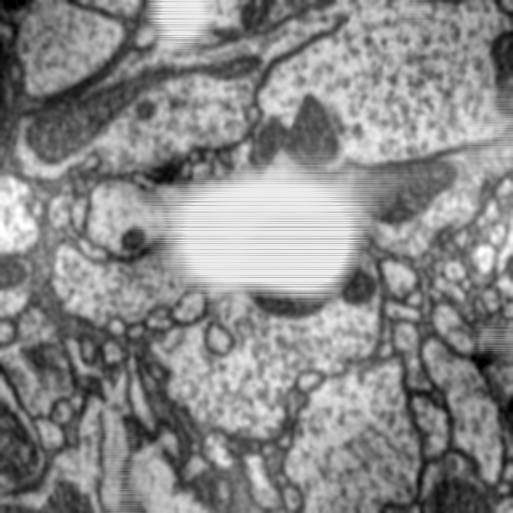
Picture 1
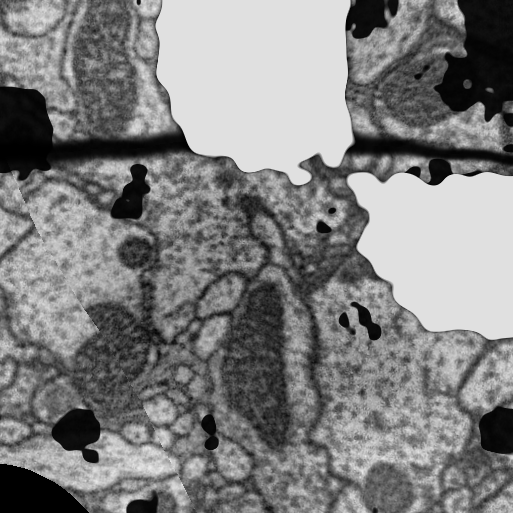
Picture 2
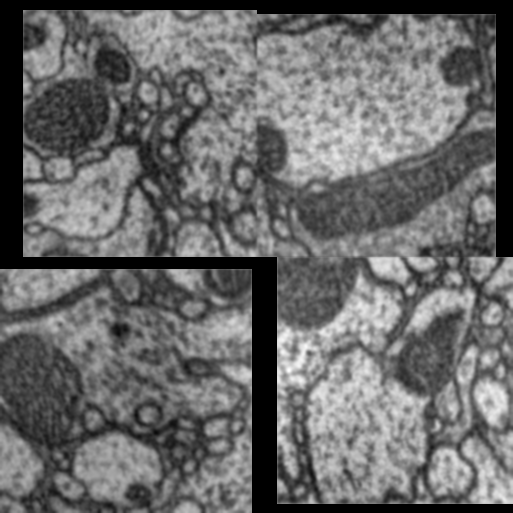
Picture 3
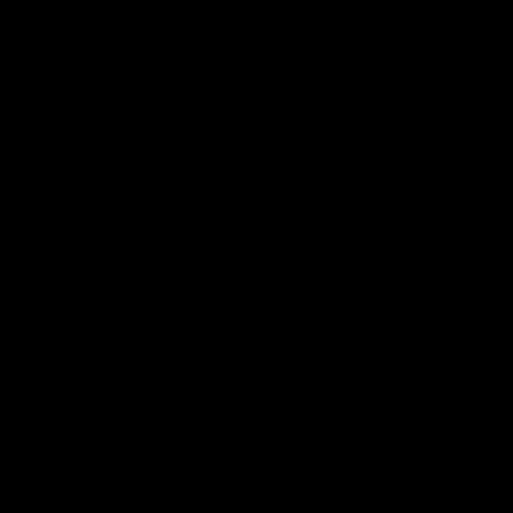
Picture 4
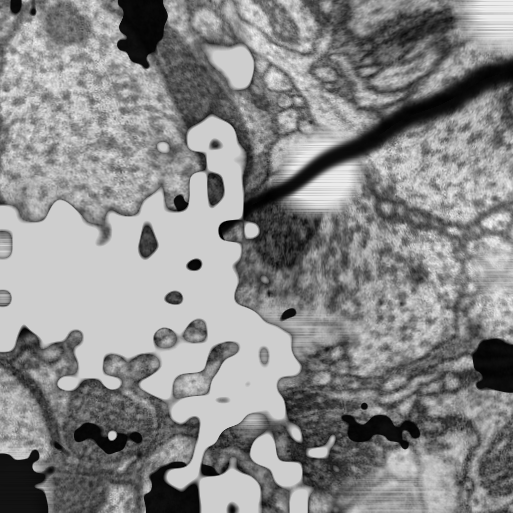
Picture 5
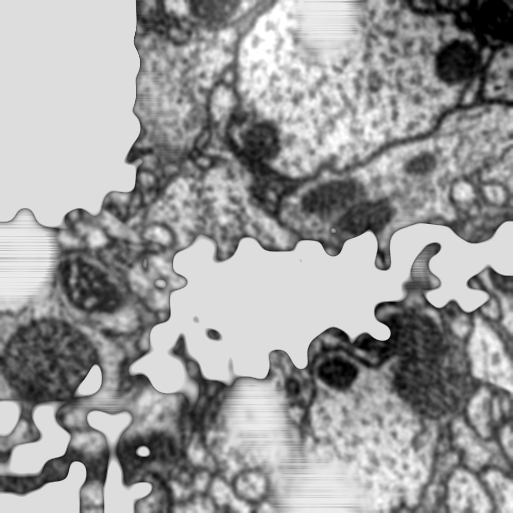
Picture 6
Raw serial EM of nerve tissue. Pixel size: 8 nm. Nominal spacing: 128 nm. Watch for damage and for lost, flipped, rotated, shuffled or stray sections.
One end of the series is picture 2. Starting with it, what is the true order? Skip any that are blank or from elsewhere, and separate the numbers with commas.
2, 6, 3, 5, 1

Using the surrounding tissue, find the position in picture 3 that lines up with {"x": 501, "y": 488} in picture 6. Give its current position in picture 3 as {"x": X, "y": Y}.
{"x": 488, "y": 478}

